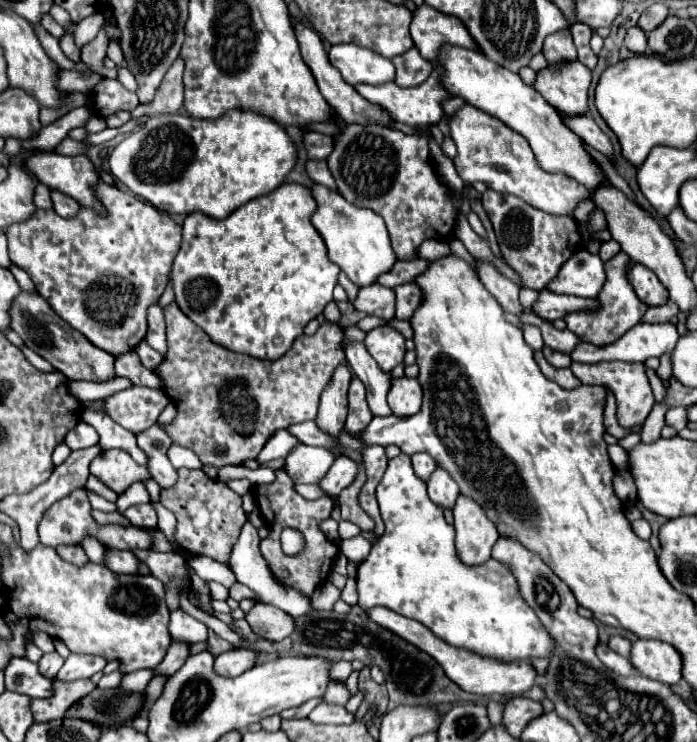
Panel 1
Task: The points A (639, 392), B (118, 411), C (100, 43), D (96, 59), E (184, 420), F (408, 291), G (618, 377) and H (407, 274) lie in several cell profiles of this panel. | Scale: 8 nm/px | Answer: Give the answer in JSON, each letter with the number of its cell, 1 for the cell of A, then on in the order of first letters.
{"A":1,"B":2,"C":3,"D":3,"E":4,"F":5,"G":1,"H":6}

